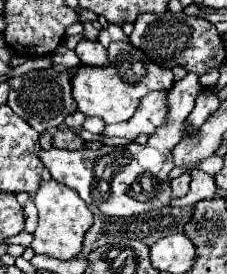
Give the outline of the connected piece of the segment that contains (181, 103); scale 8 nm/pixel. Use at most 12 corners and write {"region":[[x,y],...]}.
{"region":[[202,91],[168,95],[172,125],[146,145],[40,149],[54,181],[104,215],[166,207],[172,145]]}

